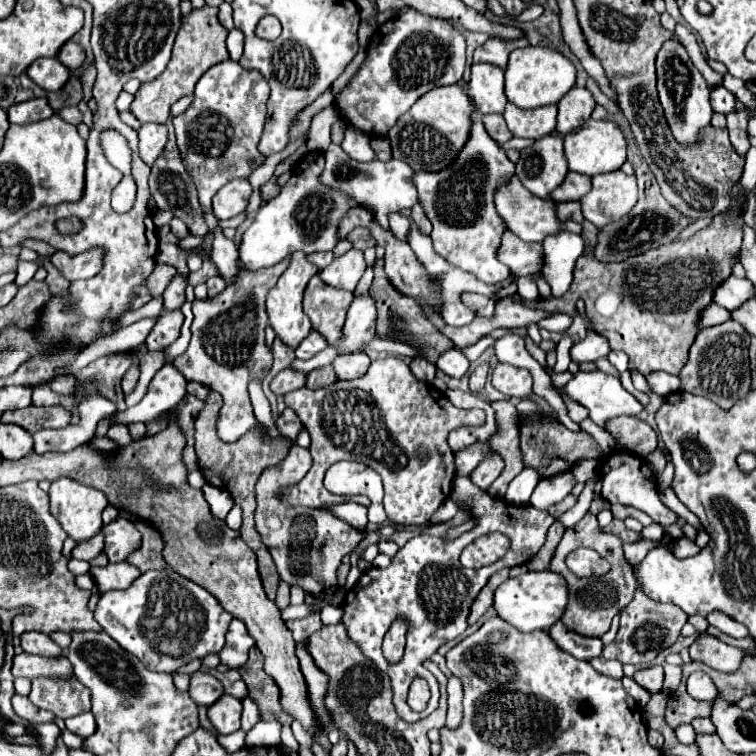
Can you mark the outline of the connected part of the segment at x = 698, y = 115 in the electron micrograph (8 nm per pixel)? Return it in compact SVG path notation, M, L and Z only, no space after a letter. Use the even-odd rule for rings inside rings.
M676 38L666 42L664 48L658 52L656 74L658 74L660 102L664 108L666 122L674 134L674 140L684 148L696 146L700 142L700 130L710 124L714 114L710 106L710 88L704 76L698 72L698 68L692 68L688 52L684 52L684 46Z

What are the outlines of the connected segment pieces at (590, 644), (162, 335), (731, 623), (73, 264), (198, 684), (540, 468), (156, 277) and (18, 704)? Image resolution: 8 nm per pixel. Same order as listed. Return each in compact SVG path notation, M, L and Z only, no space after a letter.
M556 622L548 632L550 632L550 636L554 638L554 642L562 650L570 652L578 660L592 660L592 658L600 656L600 652L602 652L600 648L604 646L604 644L600 644L600 638L582 636L578 632L572 632L562 622Z
M162 312L160 320L156 322L156 326L152 328L152 332L146 338L146 346L148 352L154 350L164 350L168 348L172 342L176 342L176 338L180 336L180 326L184 322L182 312Z
M717 610L707 616L707 621L720 631L734 638L743 638L749 634L748 629L744 625Z
M94 246L82 254L68 254L64 250L58 250L52 256L52 264L72 282L72 280L80 280L80 278L92 278L102 270L104 264L104 248L102 246Z
M194 672L190 678L190 690L188 692L196 704L212 706L224 694L224 686L212 674Z
M548 412L520 418L518 430L520 430L520 452L522 452L524 468L534 468L540 480L568 472L572 466L576 466L582 460L598 460L600 456L604 456L602 448L596 444L596 440L588 432L568 430L558 418L554 418Z
M156 264L156 272L152 272L152 280L148 280L152 284L152 296L162 296L162 292L166 290L166 286L172 282L174 276L176 270L172 266Z
M14 694L12 706L14 706L14 712L16 712L20 718L24 718L24 720L28 720L28 722L32 722L32 724L42 724L42 722L52 722L52 720L54 720L54 716L52 716L50 712L44 712L44 710L40 710L40 708L36 708L36 706L30 702L28 696Z

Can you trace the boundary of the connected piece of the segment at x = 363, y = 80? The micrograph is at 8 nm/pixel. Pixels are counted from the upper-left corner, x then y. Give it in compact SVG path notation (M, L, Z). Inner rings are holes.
M414 8L378 26L372 36L368 58L358 74L336 98L336 108L344 120L370 136L386 136L396 120L410 106L438 86L458 84L466 64L466 40L448 20L424 16Z

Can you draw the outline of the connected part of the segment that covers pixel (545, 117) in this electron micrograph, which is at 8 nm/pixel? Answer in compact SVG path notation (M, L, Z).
M506 104L504 120L510 132L518 138L536 140L540 136L552 134L556 128L556 106L540 106L536 110L524 110L514 104Z

